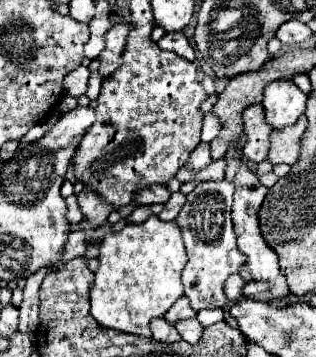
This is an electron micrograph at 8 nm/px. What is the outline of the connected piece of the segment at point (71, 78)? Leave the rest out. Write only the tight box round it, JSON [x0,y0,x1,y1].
[64,66,90,96]

